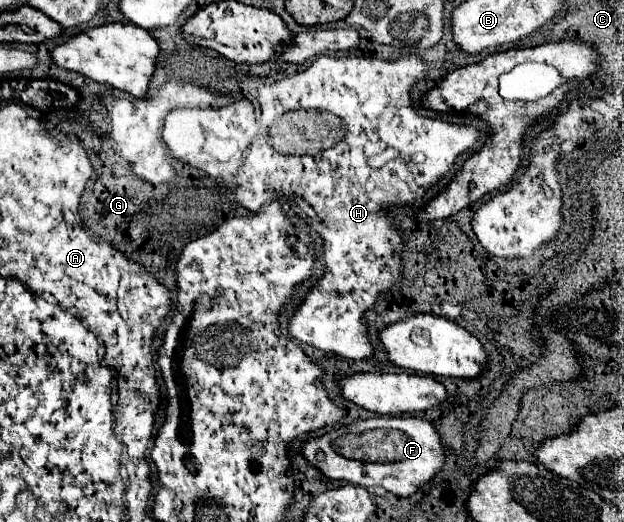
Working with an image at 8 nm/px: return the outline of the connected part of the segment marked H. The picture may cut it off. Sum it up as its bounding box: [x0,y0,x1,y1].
[163,57,477,359]

